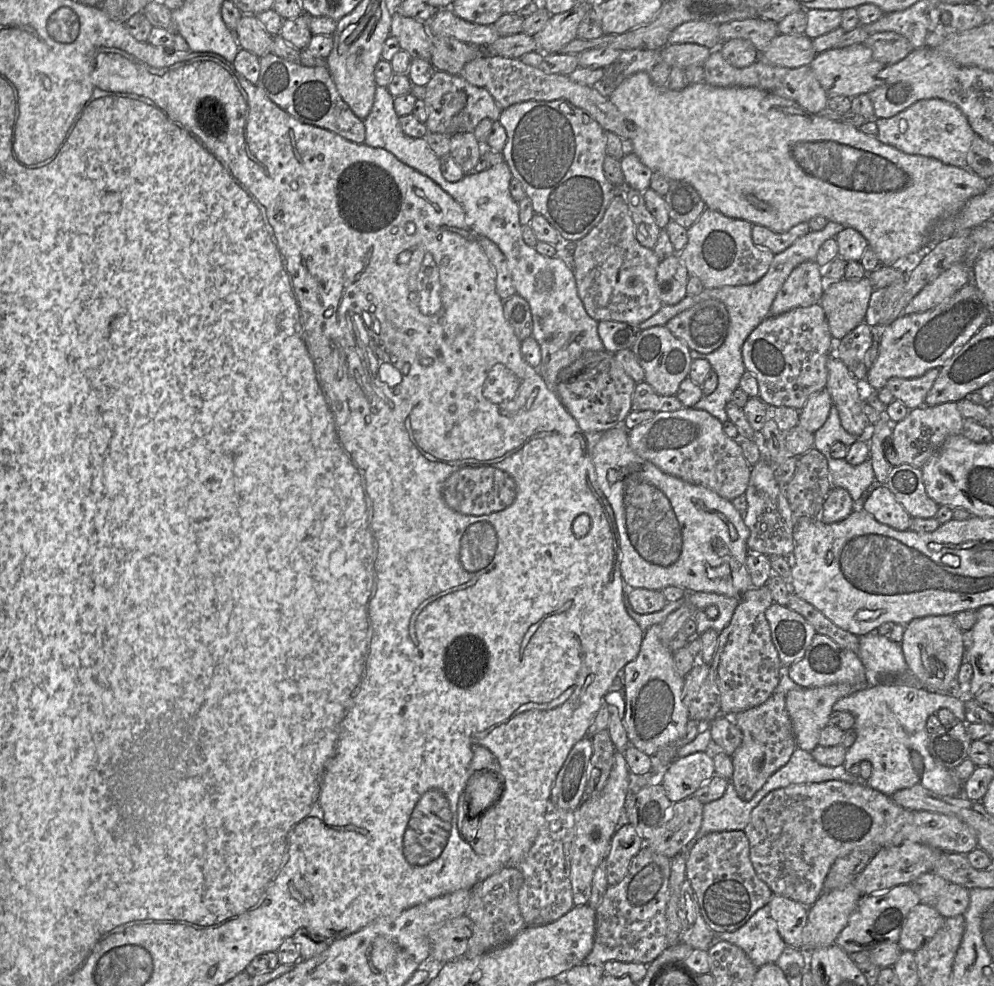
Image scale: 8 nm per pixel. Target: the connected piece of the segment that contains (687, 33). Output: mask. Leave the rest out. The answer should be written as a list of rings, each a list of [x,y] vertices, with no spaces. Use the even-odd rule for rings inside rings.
[[[689,21],[675,28],[668,38],[668,44],[694,43],[716,49],[721,43],[719,25],[705,21]]]

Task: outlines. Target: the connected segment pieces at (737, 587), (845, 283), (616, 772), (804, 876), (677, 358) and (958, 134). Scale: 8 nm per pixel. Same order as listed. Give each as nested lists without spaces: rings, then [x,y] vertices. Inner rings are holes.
[[[622,425],[617,426],[615,428],[612,428],[610,430],[607,430],[603,433],[600,433],[597,436],[595,436],[594,438],[592,438],[592,460],[594,463],[594,468],[595,468],[595,472],[596,472],[596,476],[597,476],[597,483],[599,485],[600,489],[602,490],[603,494],[607,498],[608,502],[610,503],[610,505],[613,509],[614,515],[615,515],[616,524],[617,524],[618,533],[619,533],[619,544],[620,544],[620,550],[621,550],[621,566],[620,567],[621,567],[622,579],[624,581],[624,586],[629,585],[633,588],[645,588],[645,589],[649,589],[649,590],[662,590],[668,586],[675,586],[675,587],[682,587],[684,590],[686,590],[686,592],[717,593],[717,594],[721,594],[721,595],[728,596],[728,597],[734,597],[734,598],[737,598],[739,600],[748,590],[750,590],[752,588],[759,588],[759,587],[753,587],[751,577],[749,575],[749,572],[748,572],[748,569],[746,566],[747,556],[749,553],[751,553],[751,552],[749,552],[748,547],[747,547],[747,540],[748,540],[750,532],[749,532],[748,527],[744,523],[743,515],[740,514],[735,509],[735,507],[732,504],[732,501],[724,499],[723,497],[719,496],[718,494],[716,494],[712,490],[707,489],[703,486],[691,484],[691,483],[688,483],[688,482],[678,478],[678,477],[667,474],[664,471],[662,471],[661,469],[659,469],[657,466],[652,464],[651,462],[638,456],[631,449],[631,447],[629,445],[628,430]]]
[[[867,275],[859,280],[843,278],[826,282],[819,304],[836,342],[864,322],[874,288]]]
[[[616,751],[614,765],[602,791],[589,800],[583,800],[575,810],[575,834],[571,846],[570,871],[574,906],[586,905],[589,902],[594,872],[601,863],[605,863],[611,850],[612,837],[624,820],[630,782],[631,773],[624,752]]]
[[[836,780],[792,784],[771,791],[752,810],[750,821],[743,831],[749,841],[750,861],[759,879],[767,884],[774,895],[792,899],[804,907],[811,907],[819,898],[834,862],[853,851],[875,855],[882,848],[914,842],[936,850],[966,855],[978,847],[973,831],[955,816],[908,810],[866,785]]]
[[[653,326],[641,331],[631,351],[644,369],[644,381],[661,396],[674,396],[682,381],[688,377],[692,359],[690,349],[672,335],[666,326]]]
[[[937,98],[922,99],[891,118],[874,118],[869,121],[875,122],[878,128],[877,139],[886,145],[890,145],[906,154],[934,158],[946,165],[968,169],[967,153],[976,133],[972,130],[962,111],[952,103]]]

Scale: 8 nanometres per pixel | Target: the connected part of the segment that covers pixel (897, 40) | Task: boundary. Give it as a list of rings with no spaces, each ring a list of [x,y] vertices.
[[[892,31],[871,34],[863,44],[872,51],[874,59],[885,66],[899,62],[914,50],[904,36]]]

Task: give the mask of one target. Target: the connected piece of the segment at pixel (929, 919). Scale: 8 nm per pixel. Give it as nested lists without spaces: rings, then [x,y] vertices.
[[[919,903],[907,915],[898,944],[903,951],[915,952],[942,927],[945,918],[930,905]]]

